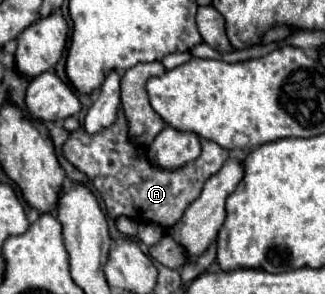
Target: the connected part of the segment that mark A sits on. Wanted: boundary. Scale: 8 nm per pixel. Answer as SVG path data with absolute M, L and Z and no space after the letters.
M118 110L116 122L96 134L88 134L84 128L72 132L64 144L64 156L90 178L94 190L106 202L106 210L112 218L128 216L136 222L172 228L182 218L186 206L200 196L204 182L224 166L230 150L218 146L216 142L202 140L202 154L196 160L174 170L152 166L146 150L128 140L126 116Z

